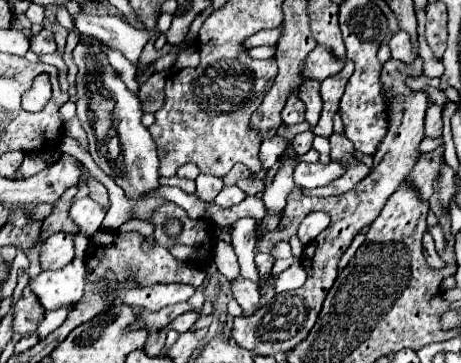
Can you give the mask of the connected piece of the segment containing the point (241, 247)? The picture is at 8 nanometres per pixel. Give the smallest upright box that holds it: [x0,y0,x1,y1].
[229,217,259,281]

